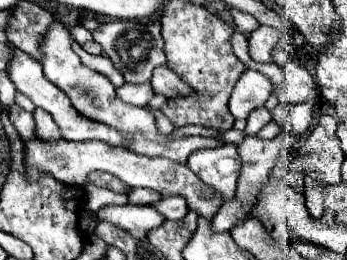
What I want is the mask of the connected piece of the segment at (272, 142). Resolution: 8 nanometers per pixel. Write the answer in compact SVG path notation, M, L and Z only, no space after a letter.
M280 133L278 137L274 139L260 139L260 137L250 137L246 135L236 147L238 147L238 153L240 153L240 159L242 159L242 173L238 177L238 189L236 189L236 197L234 199L228 199L222 203L222 207L218 209L218 213L212 217L212 229L214 231L230 231L232 225L244 217L250 215L250 209L252 205L256 203L256 197L260 193L260 189L266 185L268 177L270 177L270 171L274 167L274 161L290 162L292 155L286 153L285 144L286 133Z

